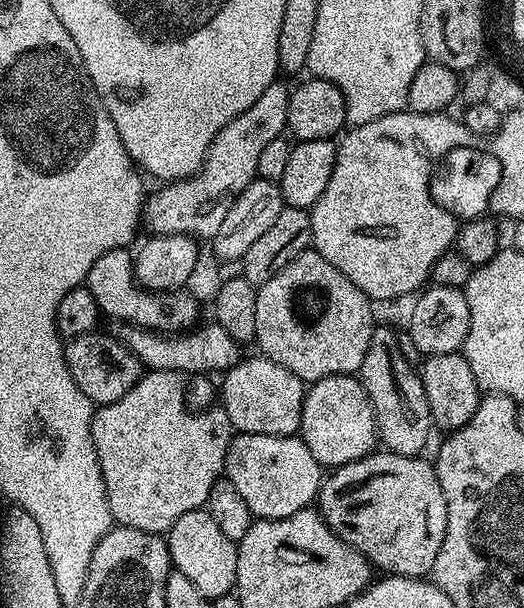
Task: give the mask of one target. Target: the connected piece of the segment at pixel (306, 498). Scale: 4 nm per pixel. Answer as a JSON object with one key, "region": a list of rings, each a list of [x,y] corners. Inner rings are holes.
{"region":[[[271,434],[234,435],[229,441],[224,475],[239,490],[243,502],[262,520],[282,520],[299,510],[310,507],[317,499],[323,483],[323,465],[307,450],[300,435]]]}

